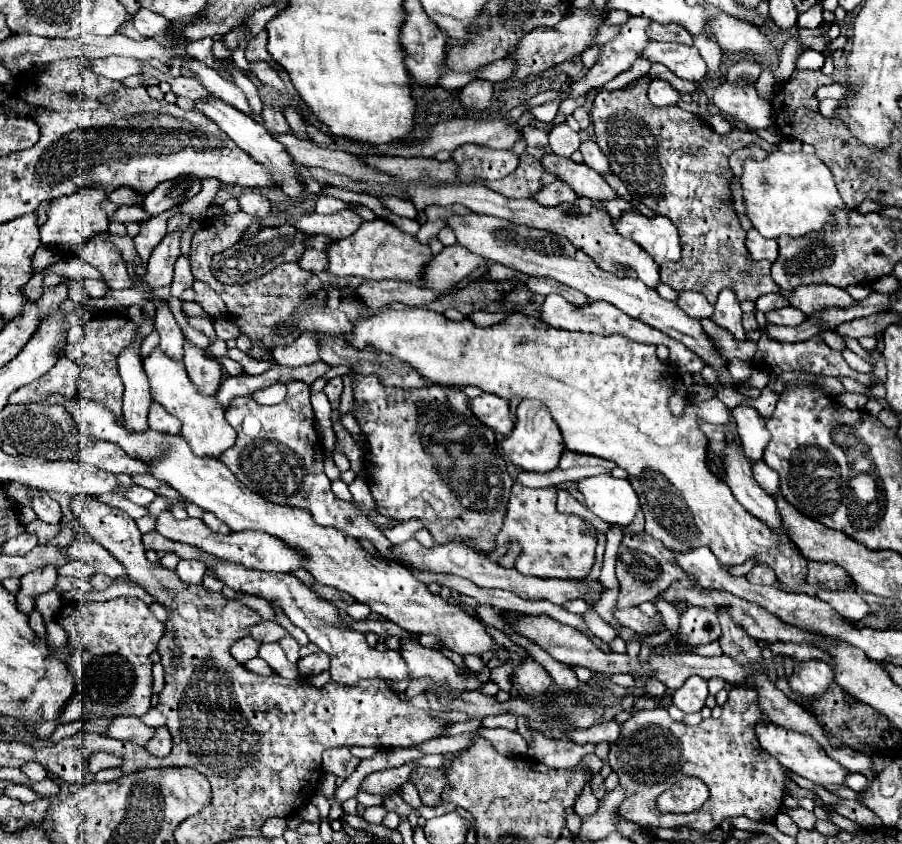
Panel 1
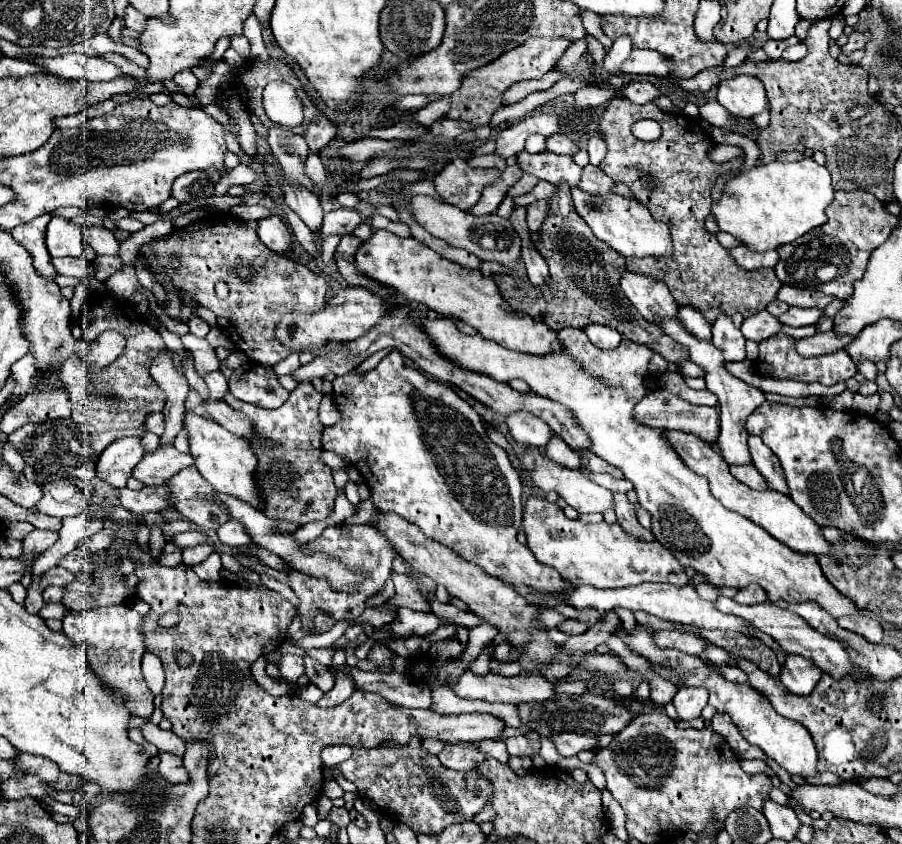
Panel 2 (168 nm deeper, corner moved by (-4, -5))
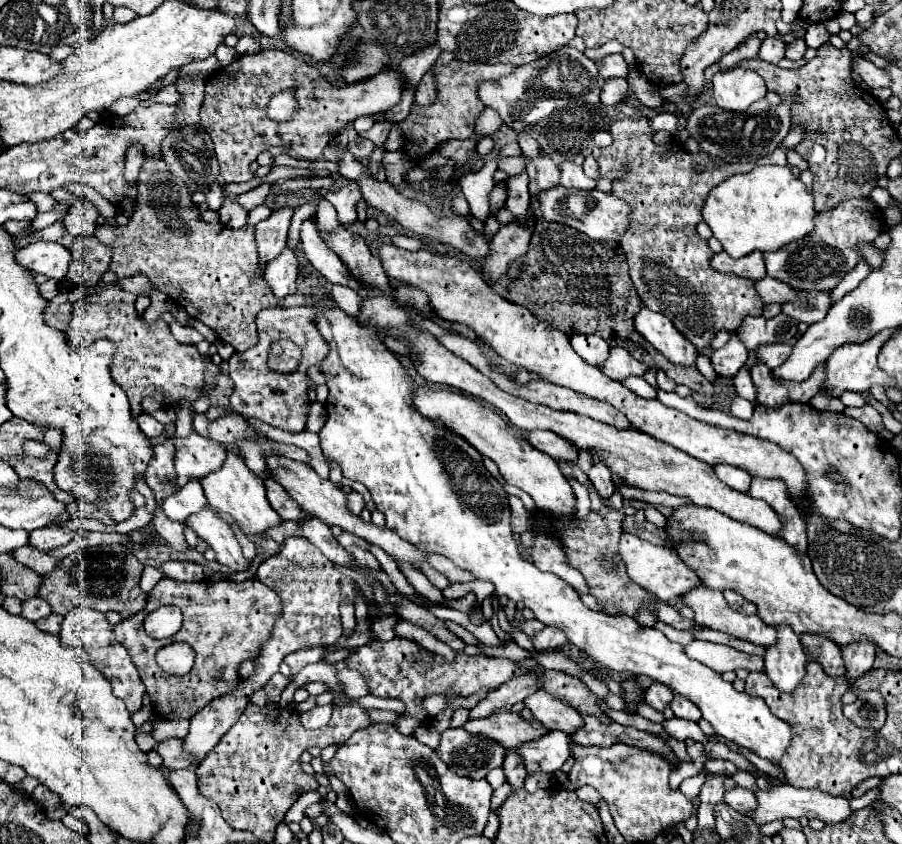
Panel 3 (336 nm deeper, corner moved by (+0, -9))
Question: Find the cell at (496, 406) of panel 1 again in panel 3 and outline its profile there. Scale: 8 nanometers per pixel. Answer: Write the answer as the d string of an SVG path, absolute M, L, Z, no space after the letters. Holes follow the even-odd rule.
M537 429L537 431L531 431L527 439L533 447L541 449L555 461L577 461L577 447L571 441L559 437L557 433Z

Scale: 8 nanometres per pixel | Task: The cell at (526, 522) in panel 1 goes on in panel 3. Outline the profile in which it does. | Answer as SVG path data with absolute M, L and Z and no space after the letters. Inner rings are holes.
M621 535L619 541L619 557L627 567L627 573L631 577L631 581L635 581L637 585L641 585L643 589L655 593L661 601L671 601L695 587L701 585L701 579L695 575L693 569L689 569L677 555L677 551L669 549L669 547L657 547L649 541L643 541L635 535Z

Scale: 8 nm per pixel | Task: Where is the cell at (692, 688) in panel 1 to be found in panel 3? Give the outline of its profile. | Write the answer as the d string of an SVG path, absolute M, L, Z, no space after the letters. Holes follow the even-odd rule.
M675 695L675 699L671 701L671 709L673 709L675 717L679 717L679 719L687 719L687 721L699 721L701 719L699 707L695 703L687 701L685 697Z

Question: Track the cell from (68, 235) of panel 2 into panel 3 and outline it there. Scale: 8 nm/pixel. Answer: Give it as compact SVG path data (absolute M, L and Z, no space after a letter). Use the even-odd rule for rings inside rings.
M37 241L15 253L15 263L35 275L47 275L49 279L63 279L71 255L59 243Z

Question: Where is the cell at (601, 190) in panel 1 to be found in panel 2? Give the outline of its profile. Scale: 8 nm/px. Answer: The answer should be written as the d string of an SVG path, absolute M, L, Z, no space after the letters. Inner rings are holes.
M551 151L543 153L519 153L517 163L525 173L531 173L539 179L545 179L549 183L569 183L569 187L577 187L581 181L581 167L567 155L555 155Z

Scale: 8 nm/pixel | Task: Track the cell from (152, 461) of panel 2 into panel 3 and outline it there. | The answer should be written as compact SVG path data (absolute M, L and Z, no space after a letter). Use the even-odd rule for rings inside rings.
M197 431L187 437L173 436L172 439L176 448L173 463L179 487L221 469L227 457L227 449L221 443L201 437Z

